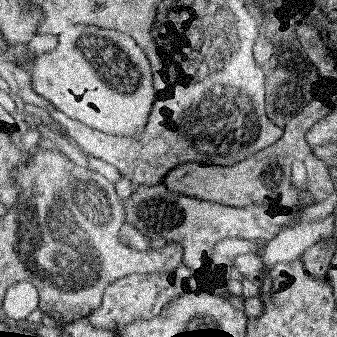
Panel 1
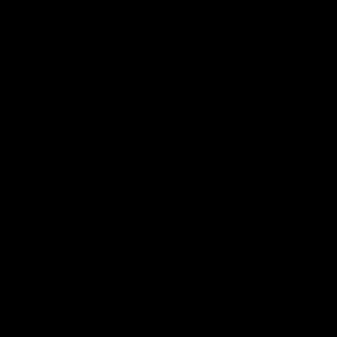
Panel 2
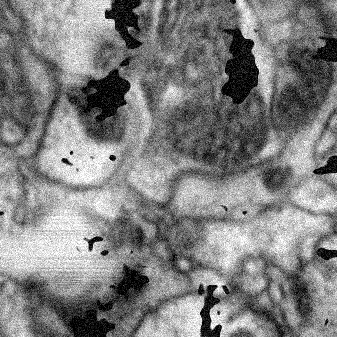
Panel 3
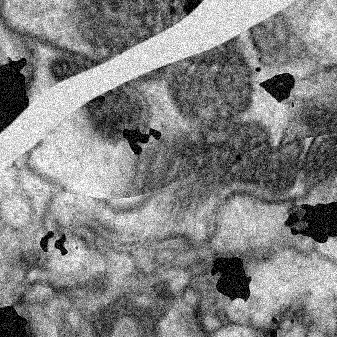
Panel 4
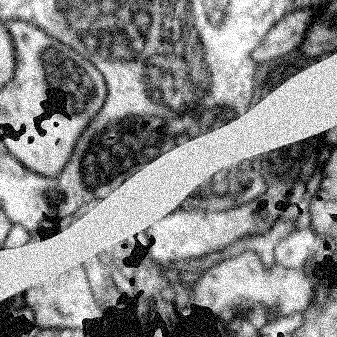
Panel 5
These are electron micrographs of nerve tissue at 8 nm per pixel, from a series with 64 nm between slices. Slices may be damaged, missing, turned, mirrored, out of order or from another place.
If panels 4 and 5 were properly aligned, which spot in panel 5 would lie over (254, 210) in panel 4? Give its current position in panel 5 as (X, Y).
(207, 225)

